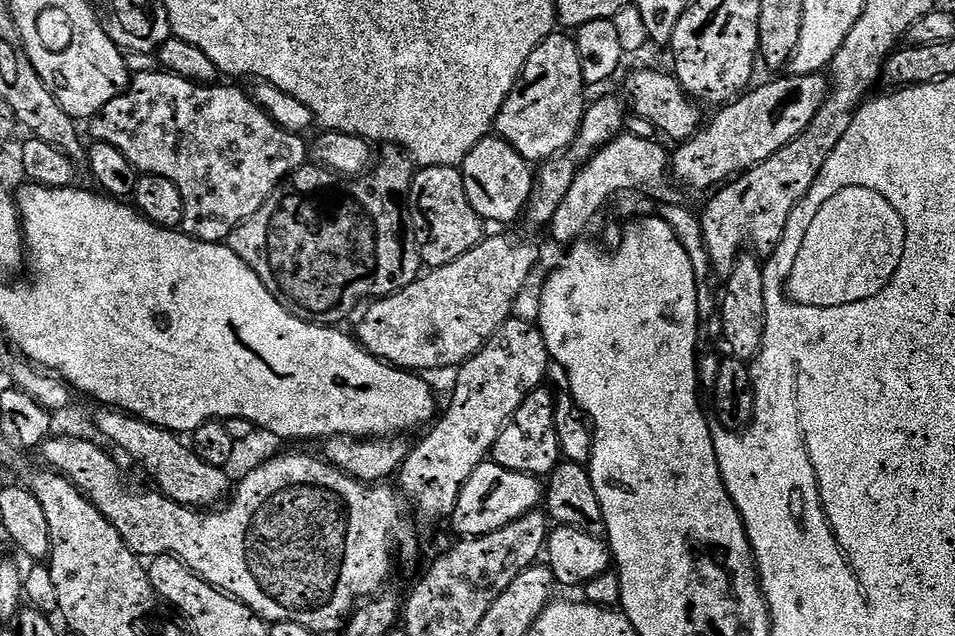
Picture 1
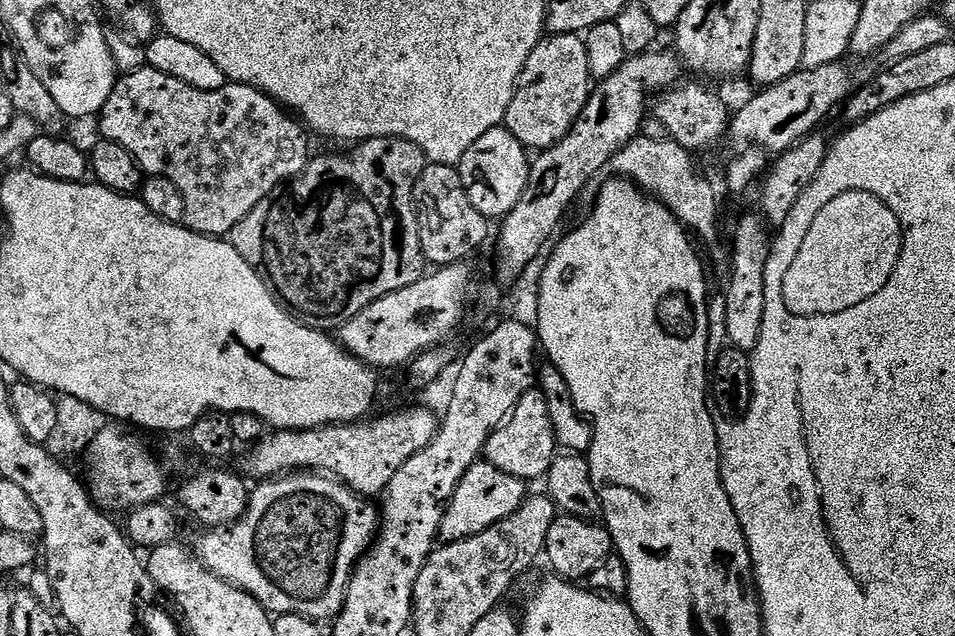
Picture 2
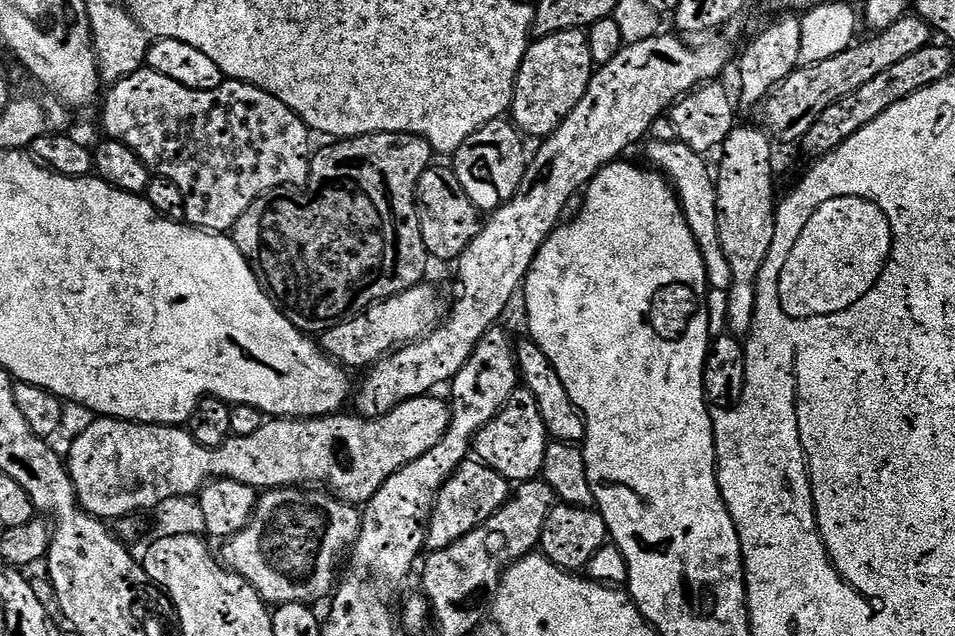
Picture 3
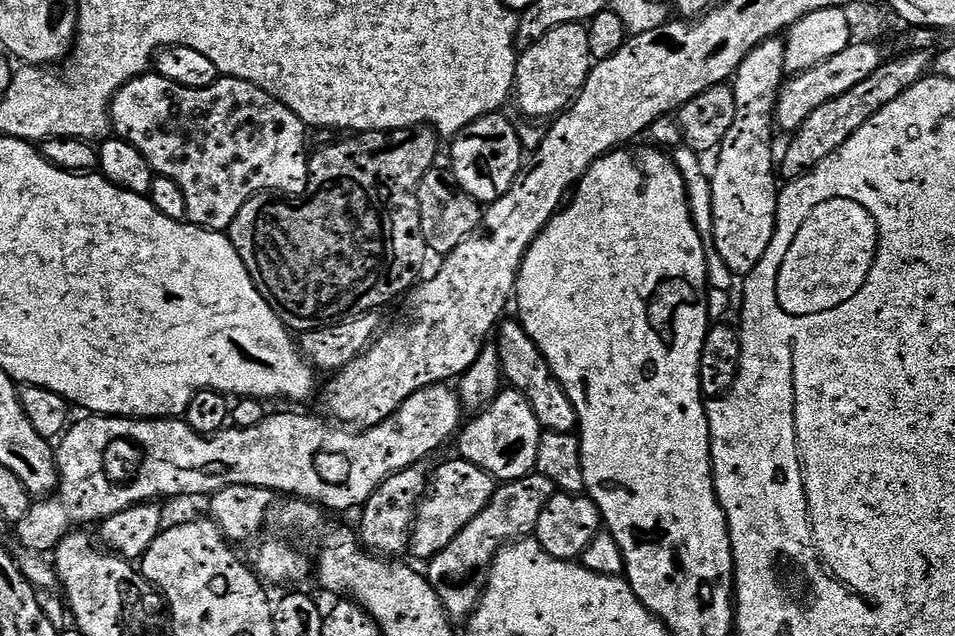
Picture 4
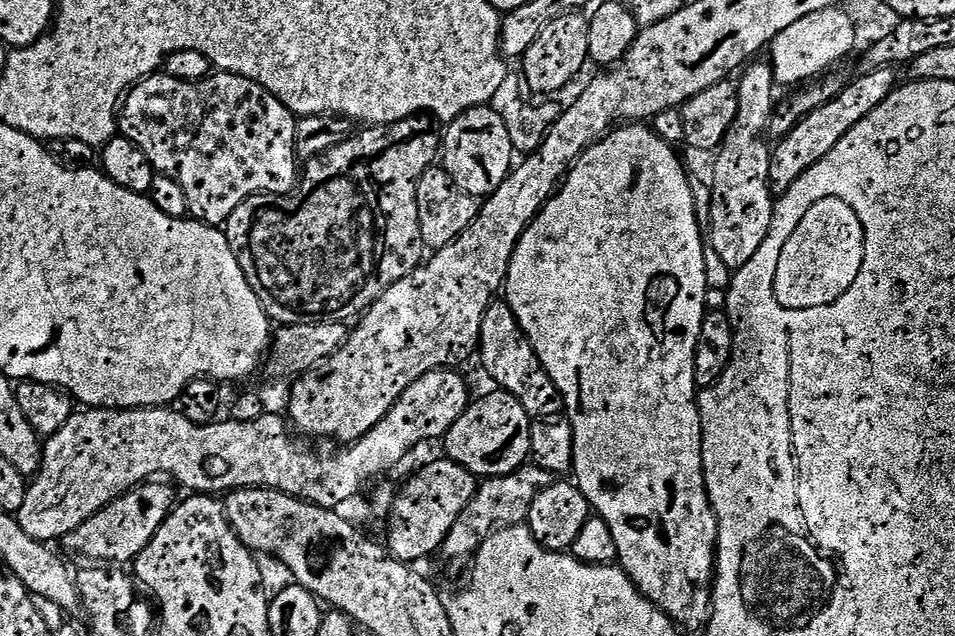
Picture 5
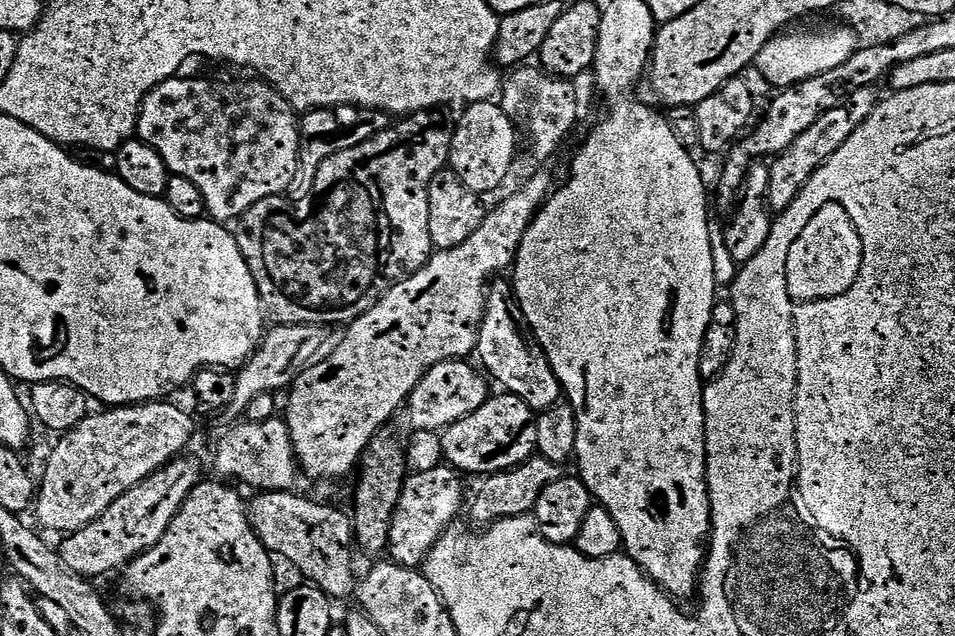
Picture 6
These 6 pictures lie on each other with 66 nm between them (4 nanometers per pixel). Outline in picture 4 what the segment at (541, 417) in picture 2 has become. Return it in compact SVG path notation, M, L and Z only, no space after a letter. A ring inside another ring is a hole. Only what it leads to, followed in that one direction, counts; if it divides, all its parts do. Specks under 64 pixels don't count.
M511 386L505 387L473 416L476 417L469 424L467 421L458 432L459 459L469 460L500 482L517 480L536 472L542 429L530 402L521 392Z

